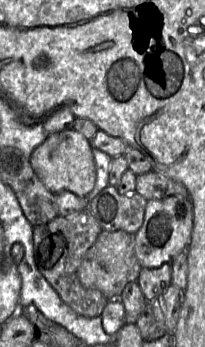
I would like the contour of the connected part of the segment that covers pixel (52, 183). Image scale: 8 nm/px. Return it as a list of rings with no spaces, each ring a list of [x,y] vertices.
[[[74,128],[48,135],[32,152],[30,164],[37,177],[55,195],[66,190],[85,198],[96,183],[91,142]]]

